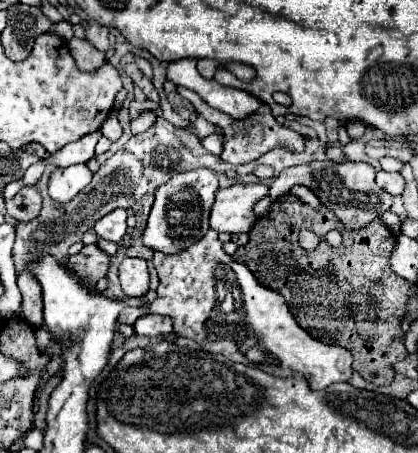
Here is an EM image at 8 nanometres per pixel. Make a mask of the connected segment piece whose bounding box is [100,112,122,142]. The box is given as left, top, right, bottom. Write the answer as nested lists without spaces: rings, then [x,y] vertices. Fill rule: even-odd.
[[[110,112],[110,118],[102,124],[102,130],[100,130],[100,132],[102,132],[106,138],[110,138],[112,142],[120,138],[120,134],[122,134],[122,126],[118,124],[118,118],[116,118],[114,112]]]

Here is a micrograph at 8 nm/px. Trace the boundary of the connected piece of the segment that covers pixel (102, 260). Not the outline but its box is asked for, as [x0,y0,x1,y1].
[68,244,112,284]

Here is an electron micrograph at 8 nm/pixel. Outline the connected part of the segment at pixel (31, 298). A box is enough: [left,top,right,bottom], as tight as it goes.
[18,272,42,328]

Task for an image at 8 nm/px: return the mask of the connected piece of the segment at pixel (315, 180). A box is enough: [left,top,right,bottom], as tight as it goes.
[270,160,392,228]

